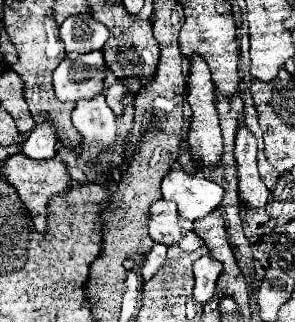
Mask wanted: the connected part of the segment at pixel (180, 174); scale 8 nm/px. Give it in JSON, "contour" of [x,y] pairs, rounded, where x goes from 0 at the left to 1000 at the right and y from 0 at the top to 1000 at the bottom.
{"contour":[[[586,525],[573,543],[559,543],[553,575],[553,618],[593,624],[607,668],[668,686],[742,649],[756,624],[756,581],[736,568],[695,556],[681,525],[627,531],[627,525]]]}

